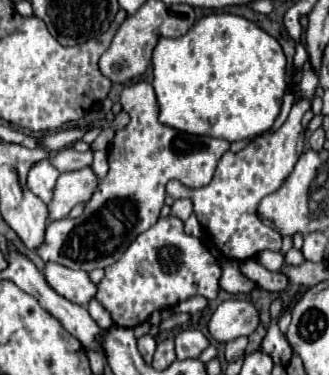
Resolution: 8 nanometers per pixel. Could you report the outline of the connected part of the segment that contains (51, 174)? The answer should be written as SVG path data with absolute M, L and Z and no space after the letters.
M40 161L38 165L32 165L30 173L28 173L28 189L32 193L36 193L44 203L52 201L54 195L54 187L56 187L56 179L58 179L58 171L50 165L50 161Z

